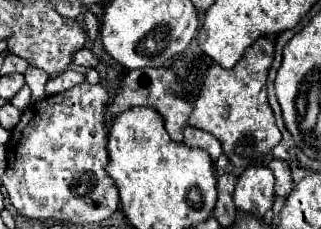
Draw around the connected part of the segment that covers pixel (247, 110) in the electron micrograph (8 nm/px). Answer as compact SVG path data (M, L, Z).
M258 38L232 70L224 70L222 66L212 64L206 72L200 96L190 114L188 124L192 128L214 134L222 142L224 154L234 166L248 168L256 164L280 142L280 130L274 122L274 114L266 96L266 78L272 62L272 38Z

